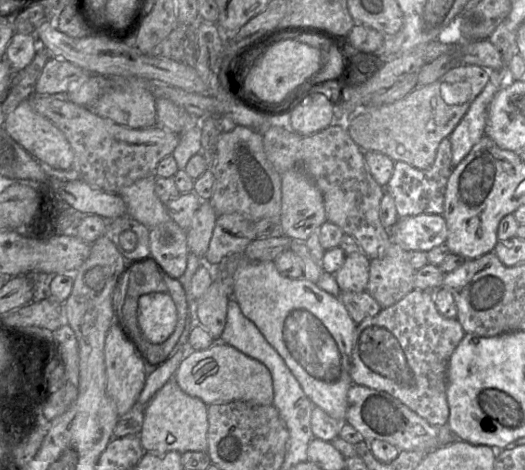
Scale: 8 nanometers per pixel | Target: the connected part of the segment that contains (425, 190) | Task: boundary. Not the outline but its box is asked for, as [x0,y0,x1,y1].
[385,138,452,218]

